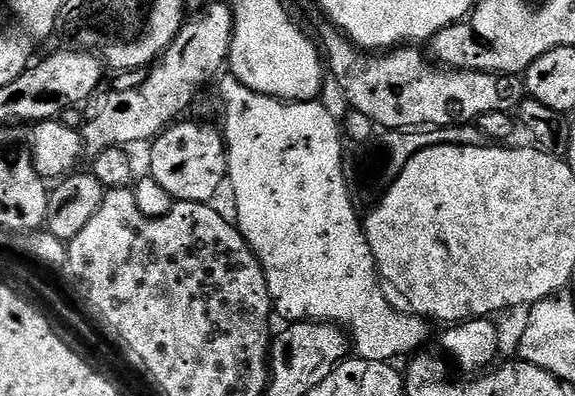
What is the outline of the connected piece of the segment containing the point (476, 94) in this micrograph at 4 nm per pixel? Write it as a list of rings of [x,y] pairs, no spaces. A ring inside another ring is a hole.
[[[331,25],[324,26],[325,28],[320,33],[320,47],[323,51],[326,65],[329,74],[338,81],[340,88],[344,93],[344,97],[347,99],[349,108],[353,112],[359,113],[360,115],[366,115],[368,119],[374,122],[375,126],[381,127],[383,130],[417,130],[419,127],[439,127],[447,125],[469,125],[477,122],[478,118],[488,115],[490,112],[500,112],[509,110],[510,101],[506,97],[502,97],[502,85],[497,76],[493,73],[476,73],[474,71],[463,71],[460,69],[448,69],[445,67],[439,67],[437,64],[432,63],[431,58],[427,56],[425,52],[422,53],[421,48],[418,47],[402,47],[397,51],[386,51],[381,55],[371,55],[369,52],[363,51],[358,48],[345,34],[340,33],[335,27]]]

